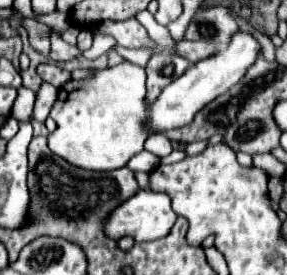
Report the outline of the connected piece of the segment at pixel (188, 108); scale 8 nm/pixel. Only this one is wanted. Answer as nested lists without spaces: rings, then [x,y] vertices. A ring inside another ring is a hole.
[[[239,30],[227,48],[189,66],[187,74],[171,82],[151,104],[145,100],[145,69],[129,62],[97,70],[89,80],[69,80],[59,88],[59,98],[51,112],[51,118],[57,122],[57,130],[47,136],[49,150],[71,162],[71,166],[79,166],[83,170],[111,172],[123,168],[143,150],[143,144],[151,134],[161,134],[193,122],[195,114],[203,106],[225,94],[245,76],[257,56],[257,40]]]

